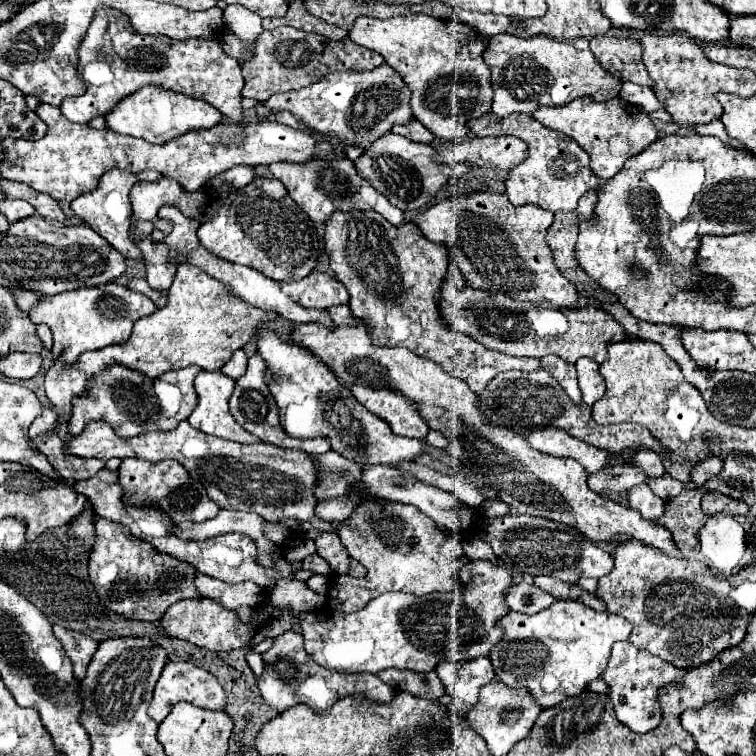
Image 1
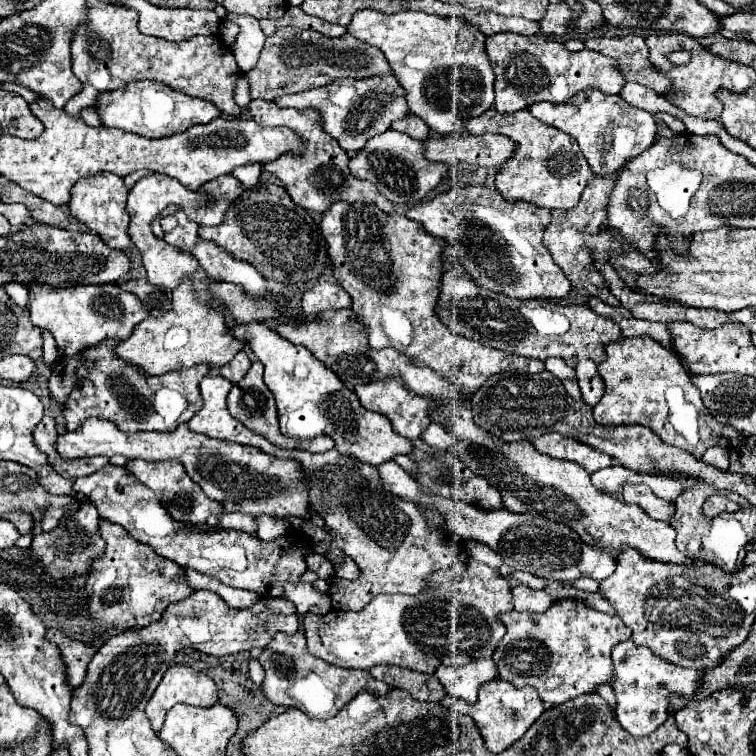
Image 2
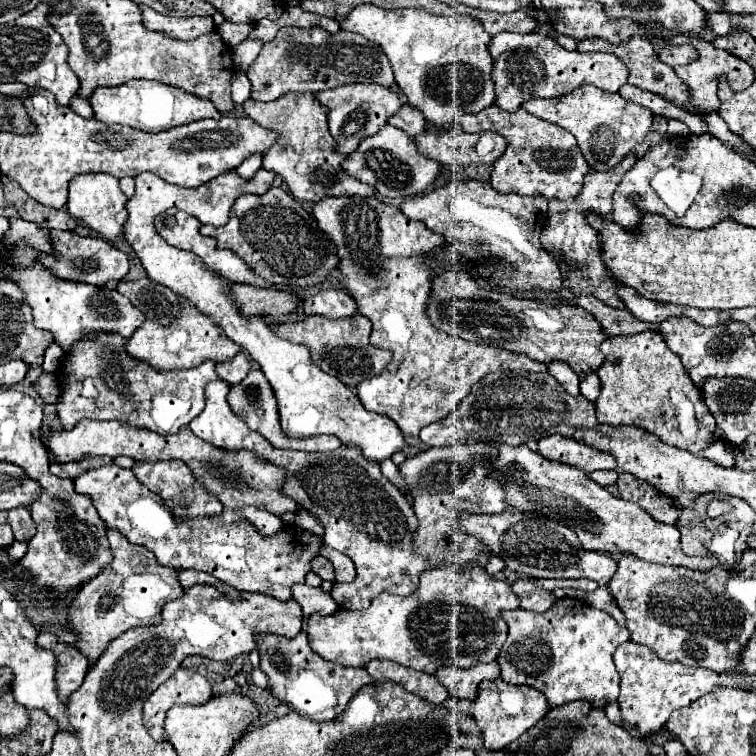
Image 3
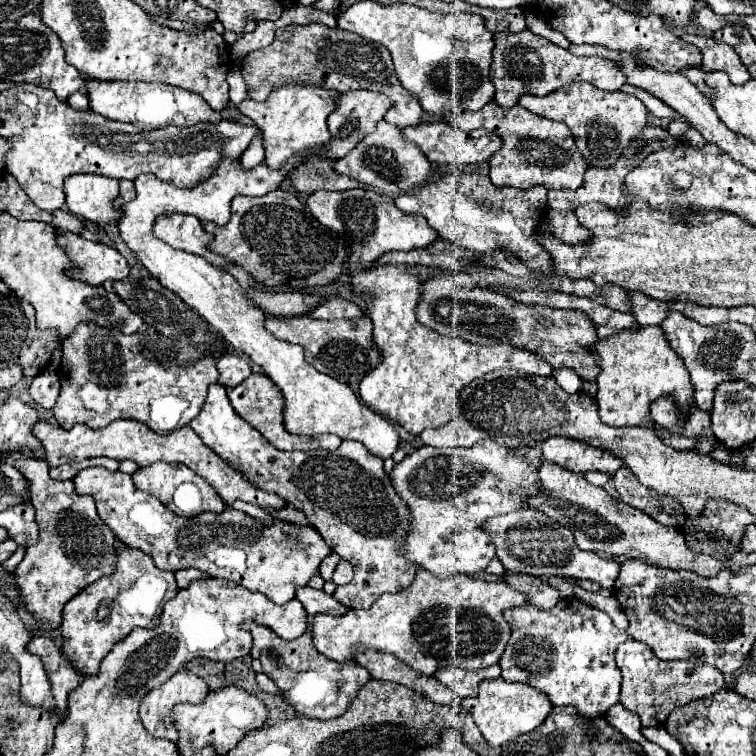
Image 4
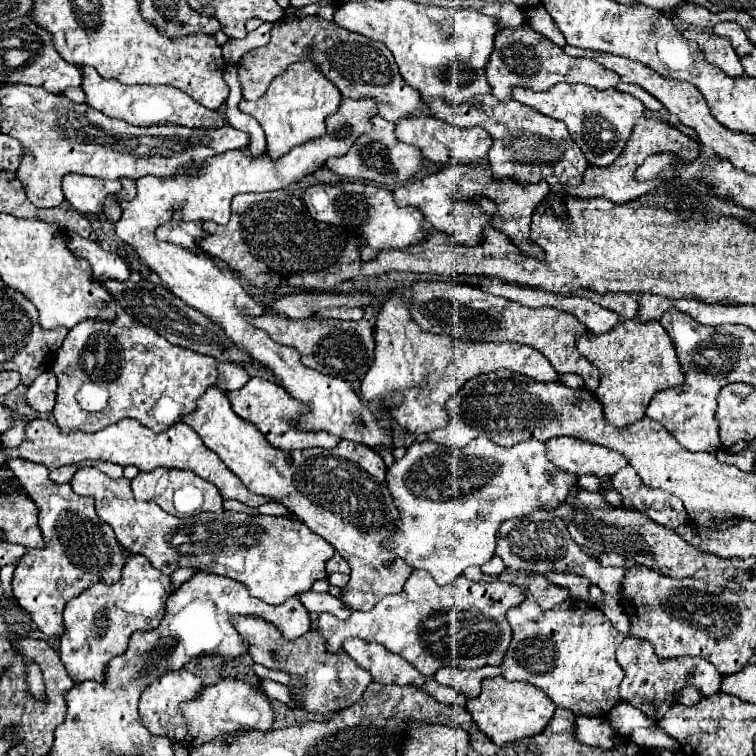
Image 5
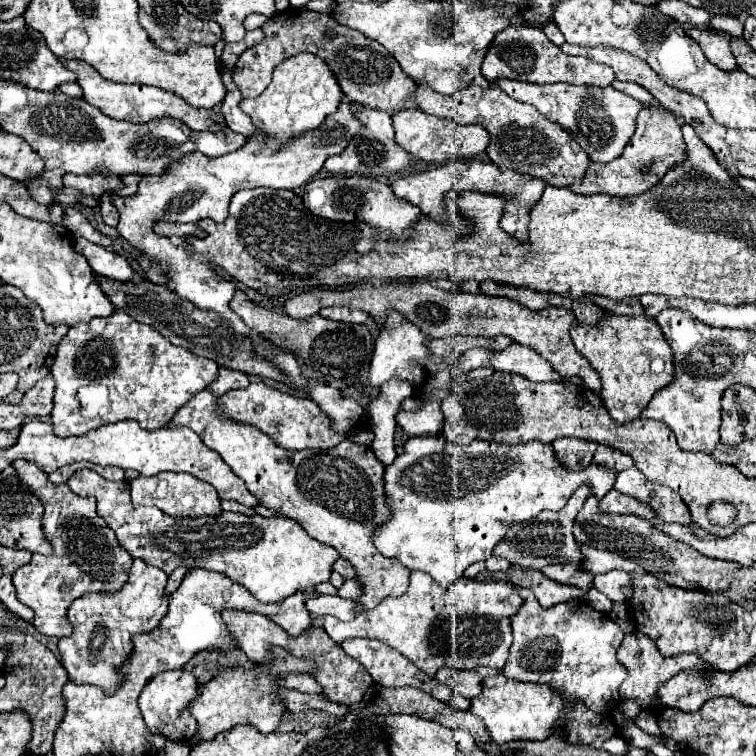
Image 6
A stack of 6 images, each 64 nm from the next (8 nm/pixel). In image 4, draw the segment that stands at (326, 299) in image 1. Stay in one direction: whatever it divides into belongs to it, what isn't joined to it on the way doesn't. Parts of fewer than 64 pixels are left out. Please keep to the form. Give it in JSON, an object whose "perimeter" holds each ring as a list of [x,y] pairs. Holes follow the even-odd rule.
{"perimeter":[[[328,298],[328,302],[316,306],[316,310],[310,312],[312,318],[322,318],[322,320],[334,320],[334,318],[360,318],[364,312],[360,306],[356,306],[350,300],[344,298]]]}

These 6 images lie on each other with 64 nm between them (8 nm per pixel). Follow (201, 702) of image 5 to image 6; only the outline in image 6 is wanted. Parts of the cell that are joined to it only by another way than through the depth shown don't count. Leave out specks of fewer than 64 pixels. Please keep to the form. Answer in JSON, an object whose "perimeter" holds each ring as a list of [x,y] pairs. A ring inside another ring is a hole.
{"perimeter":[[[284,648],[272,650],[272,662],[260,664],[252,670],[228,668],[218,672],[210,682],[200,684],[200,698],[190,704],[192,716],[198,720],[198,736],[202,740],[214,740],[220,732],[234,728],[236,724],[252,724],[260,732],[274,732],[286,712],[286,706],[280,698],[278,678],[288,674],[314,674],[316,666],[310,660],[296,658]]]}

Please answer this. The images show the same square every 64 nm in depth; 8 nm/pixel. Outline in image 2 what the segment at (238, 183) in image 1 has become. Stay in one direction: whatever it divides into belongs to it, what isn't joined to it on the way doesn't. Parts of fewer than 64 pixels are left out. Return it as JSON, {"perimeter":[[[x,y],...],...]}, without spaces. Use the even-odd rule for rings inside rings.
{"perimeter":[[[246,164],[246,166],[240,166],[232,172],[232,176],[236,176],[248,188],[258,184],[260,174],[262,174],[262,164]]]}

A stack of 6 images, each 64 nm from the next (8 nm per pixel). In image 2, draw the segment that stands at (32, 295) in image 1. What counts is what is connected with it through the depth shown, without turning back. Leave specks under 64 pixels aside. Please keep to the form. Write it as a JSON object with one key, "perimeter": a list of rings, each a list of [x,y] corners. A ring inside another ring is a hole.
{"perimeter":[[[8,282],[4,284],[4,290],[8,292],[8,296],[18,304],[18,306],[26,306],[28,304],[28,288],[18,284],[18,282]]]}

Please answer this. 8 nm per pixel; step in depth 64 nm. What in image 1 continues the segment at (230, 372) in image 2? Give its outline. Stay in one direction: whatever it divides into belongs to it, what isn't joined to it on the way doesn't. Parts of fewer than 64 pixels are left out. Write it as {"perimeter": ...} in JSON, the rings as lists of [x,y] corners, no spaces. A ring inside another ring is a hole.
{"perimeter":[[[238,350],[238,352],[234,352],[232,358],[220,368],[220,372],[226,374],[226,376],[230,376],[232,380],[238,380],[238,378],[246,372],[246,364],[248,364],[248,356],[246,356],[242,350]]]}

